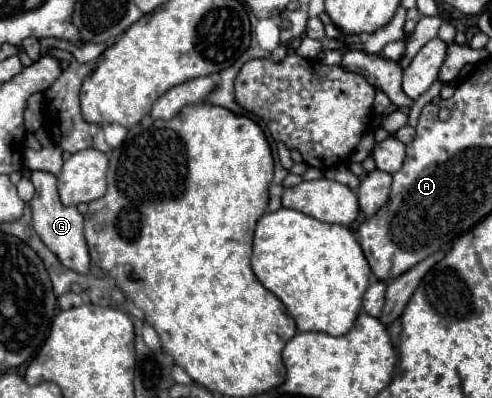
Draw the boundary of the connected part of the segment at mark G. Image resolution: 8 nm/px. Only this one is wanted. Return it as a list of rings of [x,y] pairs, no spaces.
[[[33,170],[31,182],[35,186],[35,196],[31,200],[31,212],[33,212],[33,228],[39,234],[39,238],[63,260],[63,264],[77,272],[89,272],[89,252],[83,238],[83,216],[77,210],[77,206],[65,206],[59,200],[57,194],[57,178],[51,172]]]

